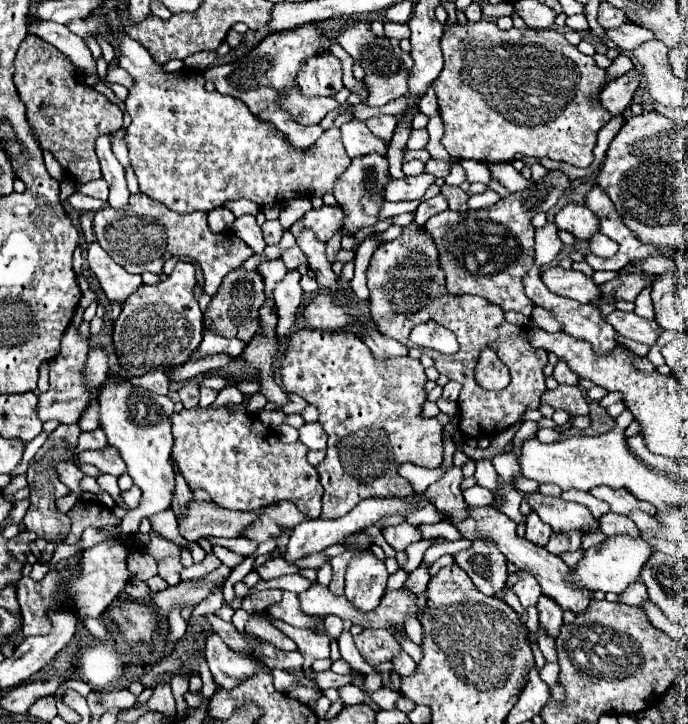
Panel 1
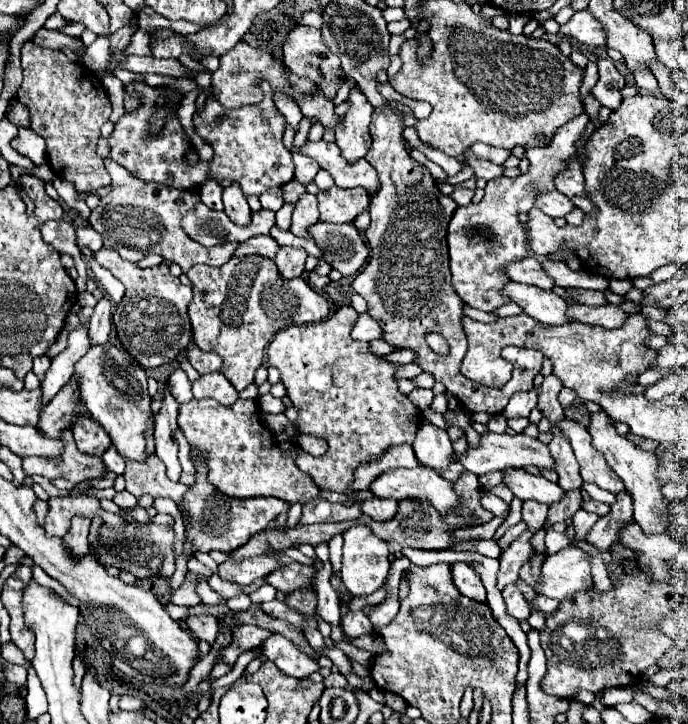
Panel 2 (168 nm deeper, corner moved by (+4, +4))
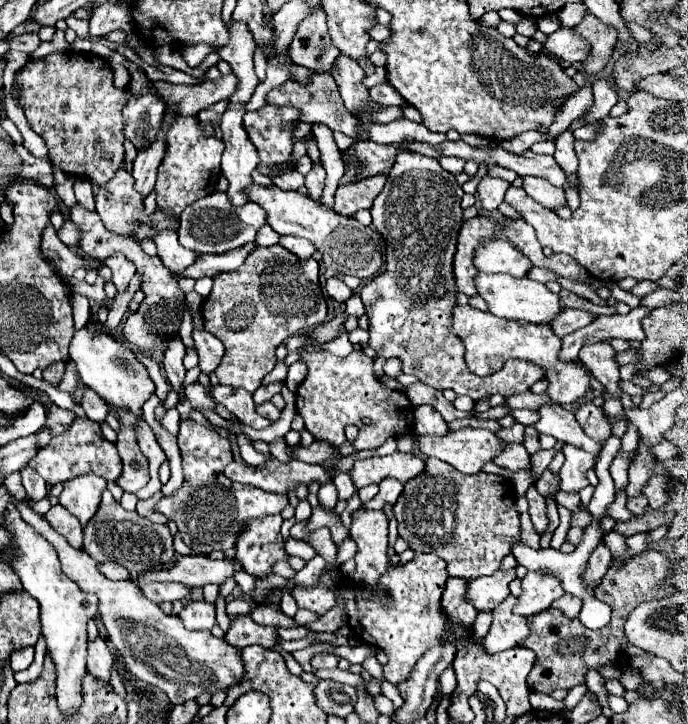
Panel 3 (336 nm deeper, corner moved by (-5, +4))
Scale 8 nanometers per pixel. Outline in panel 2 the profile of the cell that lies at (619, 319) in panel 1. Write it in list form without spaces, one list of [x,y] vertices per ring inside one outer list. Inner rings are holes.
[[[570,304],[568,308],[568,320],[570,322],[582,322],[590,326],[602,326],[602,328],[620,328],[624,320],[628,318],[626,312],[622,312],[614,304],[604,306],[584,306],[584,304]]]

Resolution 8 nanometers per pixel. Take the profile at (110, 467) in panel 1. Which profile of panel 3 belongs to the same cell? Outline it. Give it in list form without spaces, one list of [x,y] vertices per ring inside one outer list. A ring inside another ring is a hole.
[[[87,390],[87,392],[83,394],[81,406],[83,406],[83,410],[85,410],[85,414],[87,414],[89,420],[93,420],[93,422],[97,422],[97,424],[103,424],[103,422],[107,420],[107,408],[109,408],[109,406],[107,406],[105,400],[101,400],[101,396],[97,396],[93,390]]]

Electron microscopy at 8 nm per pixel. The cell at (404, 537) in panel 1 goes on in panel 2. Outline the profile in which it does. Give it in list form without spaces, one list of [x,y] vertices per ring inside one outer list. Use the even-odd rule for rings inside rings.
[[[370,498],[370,500],[364,500],[360,508],[364,514],[372,516],[374,520],[388,520],[396,514],[398,502],[396,500],[384,500],[384,498]]]

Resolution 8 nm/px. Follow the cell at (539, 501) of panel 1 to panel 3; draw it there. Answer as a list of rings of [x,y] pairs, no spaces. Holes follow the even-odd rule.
[[[513,444],[513,448],[505,448],[505,452],[501,452],[501,456],[497,456],[493,462],[509,472],[523,472],[529,470],[531,456],[523,444]]]

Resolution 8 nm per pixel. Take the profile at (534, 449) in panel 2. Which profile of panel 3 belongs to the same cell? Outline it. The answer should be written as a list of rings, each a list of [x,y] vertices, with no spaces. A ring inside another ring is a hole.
[[[463,428],[447,432],[441,440],[429,440],[419,436],[419,448],[423,454],[439,458],[459,472],[477,474],[487,462],[505,450],[507,442],[491,430]]]

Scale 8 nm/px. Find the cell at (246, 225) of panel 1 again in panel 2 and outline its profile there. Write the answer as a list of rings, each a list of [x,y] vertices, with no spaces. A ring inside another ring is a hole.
[[[230,184],[228,188],[224,188],[222,202],[224,202],[224,212],[230,216],[232,222],[240,226],[250,222],[250,208],[244,194],[240,192],[240,184]]]

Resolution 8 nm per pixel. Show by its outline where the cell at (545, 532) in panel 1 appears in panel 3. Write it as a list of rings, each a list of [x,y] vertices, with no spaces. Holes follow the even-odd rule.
[[[497,570],[489,576],[479,576],[477,580],[469,582],[469,600],[479,610],[493,610],[497,604],[501,604],[511,592],[509,592],[509,582],[515,580],[515,570]]]

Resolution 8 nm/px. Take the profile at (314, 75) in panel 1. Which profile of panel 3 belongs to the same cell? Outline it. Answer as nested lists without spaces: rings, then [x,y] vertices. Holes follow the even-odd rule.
[[[323,8],[313,10],[313,14],[309,14],[299,24],[293,42],[289,44],[289,58],[297,66],[309,68],[313,72],[325,72],[325,74],[335,72],[339,52],[333,46],[331,36],[327,32]]]

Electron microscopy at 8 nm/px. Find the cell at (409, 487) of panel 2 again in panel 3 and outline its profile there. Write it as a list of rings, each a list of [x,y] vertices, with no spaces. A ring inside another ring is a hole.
[[[395,452],[383,458],[367,458],[353,464],[351,478],[357,488],[369,484],[381,484],[385,478],[395,478],[401,484],[407,484],[415,476],[425,472],[425,462],[417,456]]]

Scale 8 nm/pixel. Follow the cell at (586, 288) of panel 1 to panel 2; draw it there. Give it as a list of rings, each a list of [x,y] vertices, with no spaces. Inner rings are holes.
[[[524,258],[524,260],[516,260],[512,264],[506,264],[504,274],[510,280],[532,284],[532,286],[538,286],[544,290],[552,290],[552,286],[554,286],[552,278],[546,276],[546,272],[542,270],[542,266],[536,258]]]

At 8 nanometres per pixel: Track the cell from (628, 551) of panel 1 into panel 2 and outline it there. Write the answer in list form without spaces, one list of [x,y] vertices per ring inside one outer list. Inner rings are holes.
[[[568,546],[546,558],[546,562],[542,564],[536,592],[548,598],[564,600],[574,592],[588,590],[590,586],[590,556],[580,548]]]

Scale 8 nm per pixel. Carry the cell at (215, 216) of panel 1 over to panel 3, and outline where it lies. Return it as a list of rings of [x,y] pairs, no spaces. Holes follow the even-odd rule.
[[[213,192],[193,204],[189,204],[181,212],[181,228],[179,242],[181,246],[197,252],[197,254],[219,254],[233,248],[239,248],[247,242],[253,242],[259,228],[267,224],[267,212],[259,204],[245,204],[243,208],[233,208],[225,196],[225,192]]]

